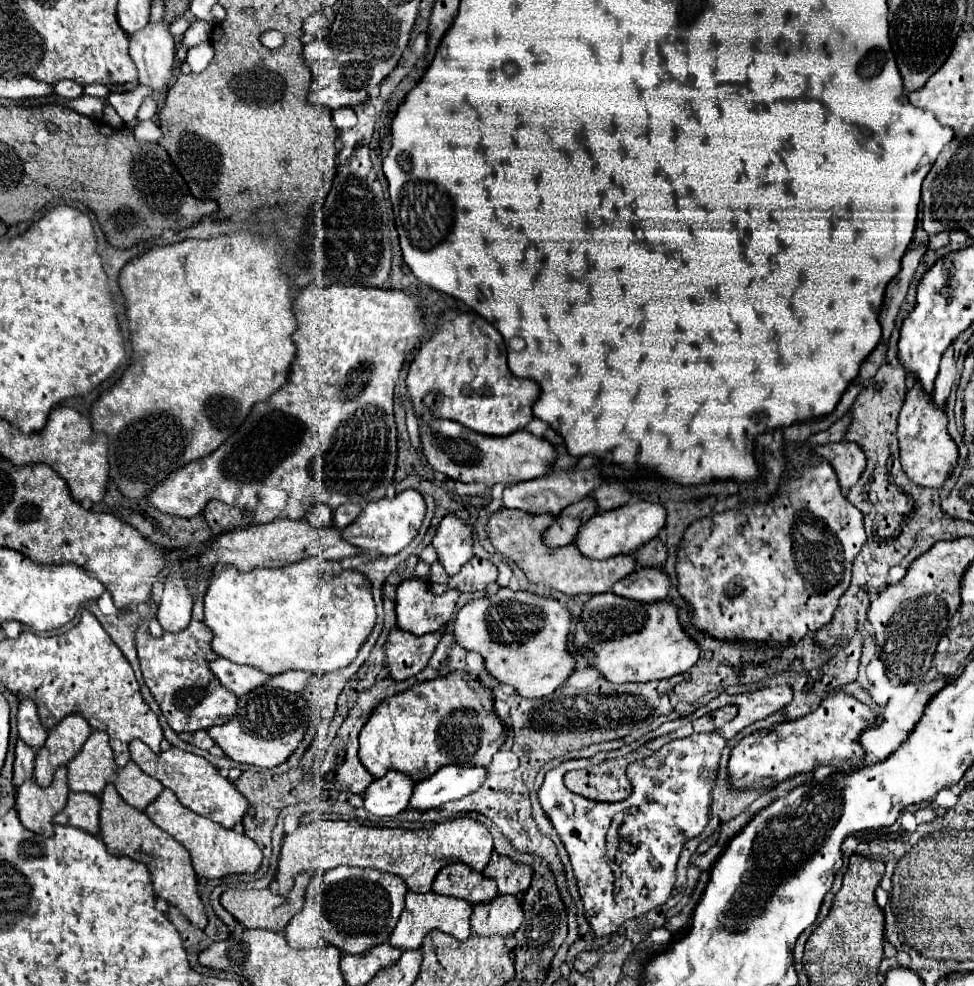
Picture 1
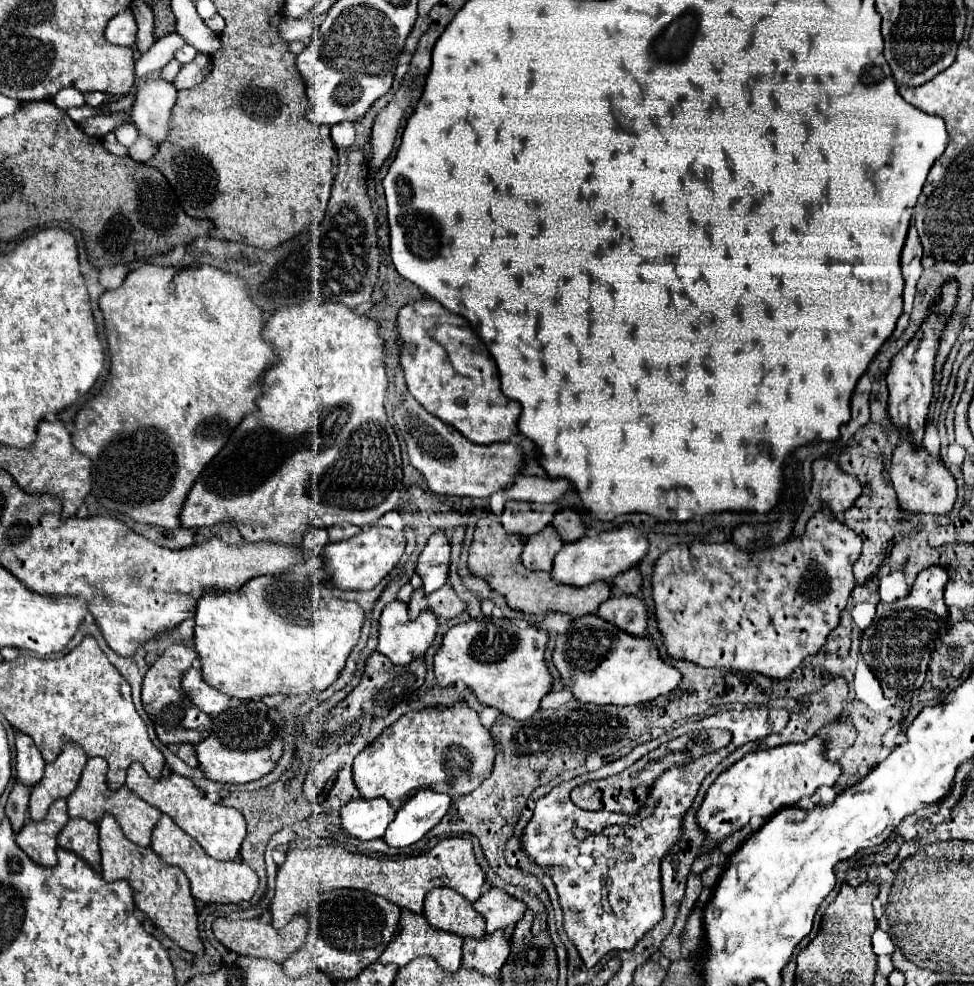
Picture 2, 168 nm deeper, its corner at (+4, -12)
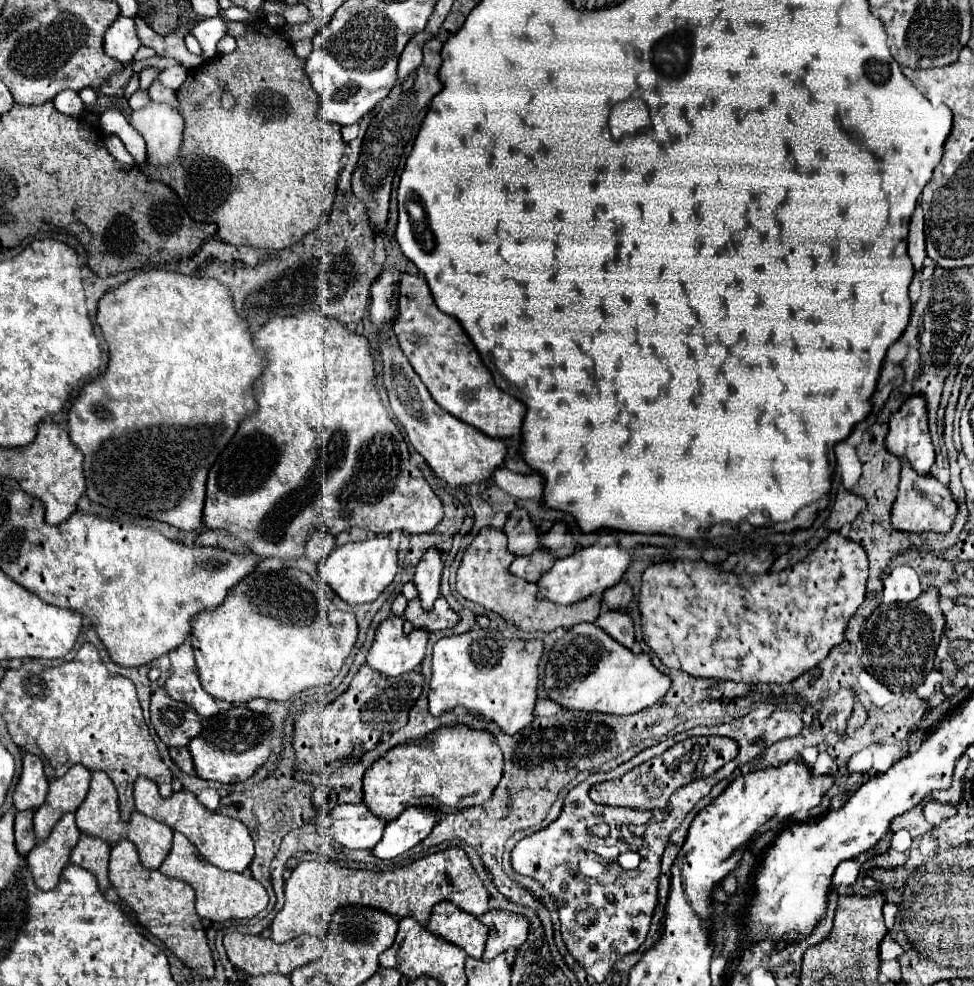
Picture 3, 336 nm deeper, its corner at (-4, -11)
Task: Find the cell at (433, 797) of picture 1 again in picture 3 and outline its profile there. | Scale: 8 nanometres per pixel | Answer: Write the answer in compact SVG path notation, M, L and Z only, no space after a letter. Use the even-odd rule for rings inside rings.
M408 808L408 812L402 812L396 820L388 822L384 836L376 848L372 848L372 854L380 860L392 860L402 852L414 848L432 832L438 816L438 812L432 812L428 808Z

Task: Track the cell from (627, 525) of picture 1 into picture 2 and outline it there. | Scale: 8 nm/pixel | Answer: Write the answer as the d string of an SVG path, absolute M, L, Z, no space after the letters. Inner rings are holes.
M624 523L612 531L604 531L598 537L582 537L578 541L566 543L560 553L554 557L554 567L552 567L552 579L558 583L566 585L576 585L584 587L594 581L610 581L618 573L634 567L646 553L648 553L648 539L646 535L636 529L632 523Z

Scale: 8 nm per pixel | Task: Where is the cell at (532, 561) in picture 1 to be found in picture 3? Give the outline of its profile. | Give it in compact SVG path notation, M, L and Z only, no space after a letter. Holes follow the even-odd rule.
M482 528L472 544L466 548L458 574L456 574L456 590L470 602L480 604L482 608L496 612L506 622L518 626L524 632L552 632L556 628L572 628L580 622L596 622L600 614L600 596L590 596L580 604L558 606L548 600L536 600L538 586L508 574L508 566L514 560L514 554L502 548L504 534L494 528Z

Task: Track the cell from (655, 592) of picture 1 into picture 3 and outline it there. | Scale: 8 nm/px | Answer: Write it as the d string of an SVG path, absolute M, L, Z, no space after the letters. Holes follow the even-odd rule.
M604 610L598 620L596 626L602 628L604 632L608 632L608 636L612 636L618 644L632 648L634 644L634 628L632 628L632 620L628 614L620 614L616 610Z

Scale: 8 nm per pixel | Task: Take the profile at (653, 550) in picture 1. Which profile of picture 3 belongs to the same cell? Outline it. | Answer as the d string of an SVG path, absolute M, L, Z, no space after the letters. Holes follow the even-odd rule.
M624 582L616 584L614 588L608 588L602 594L602 606L608 610L624 610L630 600L632 600L632 588Z

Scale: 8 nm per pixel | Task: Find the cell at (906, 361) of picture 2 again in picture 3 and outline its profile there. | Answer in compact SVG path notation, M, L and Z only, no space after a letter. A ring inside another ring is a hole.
M912 396L890 416L886 448L904 458L918 474L930 474L934 464L934 446L928 430L928 412L922 396Z

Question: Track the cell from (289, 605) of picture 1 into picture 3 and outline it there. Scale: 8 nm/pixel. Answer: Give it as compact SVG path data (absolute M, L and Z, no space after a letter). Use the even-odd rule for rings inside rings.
M250 572L228 592L226 600L218 608L200 612L192 618L194 632L190 640L202 688L218 700L230 704L246 704L254 698L288 700L306 688L330 684L332 678L340 672L352 646L356 644L358 624L356 616L350 612L348 618L346 614L340 616L340 612L336 616L330 614L332 624L330 620L314 624L318 614L318 600L312 598L312 592L304 590L296 580L288 578L286 572Z

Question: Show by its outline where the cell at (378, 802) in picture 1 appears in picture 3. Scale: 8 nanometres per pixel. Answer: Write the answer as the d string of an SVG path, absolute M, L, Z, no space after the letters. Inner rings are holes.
M338 804L328 812L328 822L322 824L322 812L314 816L312 824L322 834L324 828L332 840L344 848L368 848L372 850L386 826L386 820L374 816L366 804Z

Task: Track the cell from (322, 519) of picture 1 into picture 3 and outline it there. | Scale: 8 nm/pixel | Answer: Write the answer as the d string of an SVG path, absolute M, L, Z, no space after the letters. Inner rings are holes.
M316 532L310 536L310 540L306 544L306 558L312 562L320 562L334 550L334 546L336 546L336 542L334 542L332 534Z

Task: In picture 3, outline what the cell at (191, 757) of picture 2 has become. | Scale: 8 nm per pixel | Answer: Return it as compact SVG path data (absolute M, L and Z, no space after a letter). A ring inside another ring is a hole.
M170 748L170 758L176 762L176 766L182 772L194 774L194 764L192 764L192 756L190 756L188 748Z

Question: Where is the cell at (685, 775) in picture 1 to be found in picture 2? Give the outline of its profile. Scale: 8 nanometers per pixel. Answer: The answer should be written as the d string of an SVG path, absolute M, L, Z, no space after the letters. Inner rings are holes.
M766 705L744 711L724 711L716 715L728 715L728 721L732 721L734 737L730 745L684 765L674 765L660 777L656 777L650 787L644 809L640 809L640 813L630 815L628 823L622 823L620 831L614 831L614 839L610 841L610 853L596 853L604 859L604 869L600 863L594 863L592 867L584 869L578 865L576 859L580 853L596 851L592 847L592 837L604 835L602 829L612 829L616 825L616 813L584 811L570 801L570 789L590 779L598 779L598 771L564 781L536 801L534 815L522 835L522 847L530 857L536 859L538 865L544 867L544 871L556 883L560 907L564 911L564 931L576 945L588 969L594 967L612 949L632 949L636 941L664 917L660 865L662 859L670 853L670 849L682 839L680 821L684 819L684 813L692 807L692 801L696 799L706 775L736 747L748 741L760 741L772 733L780 733L788 723L786 709L772 709ZM624 833L628 833L628 851L626 845L620 841ZM616 847L620 847L624 853L616 853L620 851ZM612 869L616 869L618 873L610 875Z

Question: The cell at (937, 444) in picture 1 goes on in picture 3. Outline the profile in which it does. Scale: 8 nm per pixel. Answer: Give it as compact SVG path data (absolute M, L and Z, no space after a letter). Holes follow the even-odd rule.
M902 464L902 476L898 486L898 496L892 506L892 528L900 532L936 532L946 534L952 528L958 506L948 490L948 486L940 484L932 476L916 474L910 464Z

